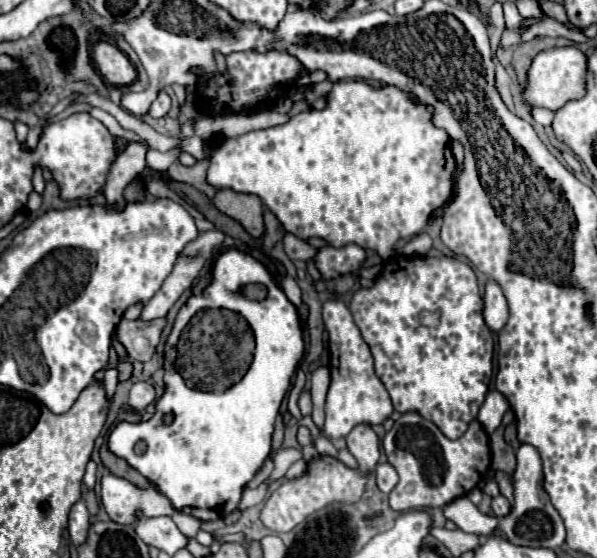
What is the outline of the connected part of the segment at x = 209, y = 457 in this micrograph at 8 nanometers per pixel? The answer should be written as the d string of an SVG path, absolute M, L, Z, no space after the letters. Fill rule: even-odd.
M226 250L218 256L214 280L204 292L192 295L181 307L175 326L186 326L190 318L204 308L226 308L248 320L256 338L256 350L244 378L224 392L194 390L186 386L175 368L174 354L170 354L170 362L174 364L168 366L166 360L164 362L166 392L158 400L156 414L148 422L120 422L108 438L108 450L154 482L176 510L188 512L200 520L216 520L238 508L244 486L268 458L274 420L300 358L304 356L304 346L296 308L274 284L268 270L240 250ZM244 284L264 284L268 296L262 302L246 300L240 294ZM166 414L174 416L170 424L164 424ZM138 440L148 444L144 454L134 452Z

